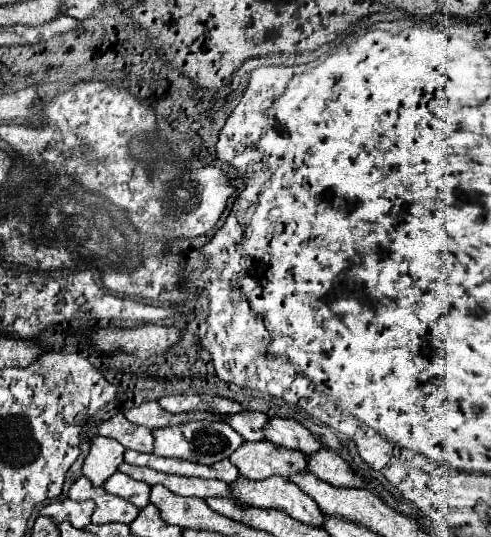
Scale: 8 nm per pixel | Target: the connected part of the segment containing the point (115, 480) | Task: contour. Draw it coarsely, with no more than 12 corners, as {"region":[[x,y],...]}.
{"region":[[115,472],[103,488],[133,506],[149,504],[147,482]]}

